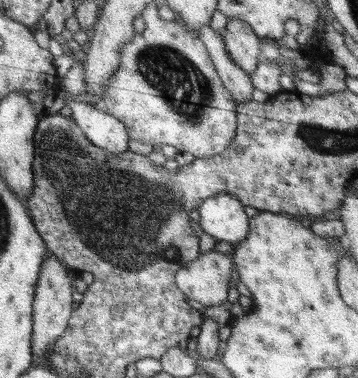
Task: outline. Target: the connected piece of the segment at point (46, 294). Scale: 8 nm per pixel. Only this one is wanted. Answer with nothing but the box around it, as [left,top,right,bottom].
[33,255,73,357]

